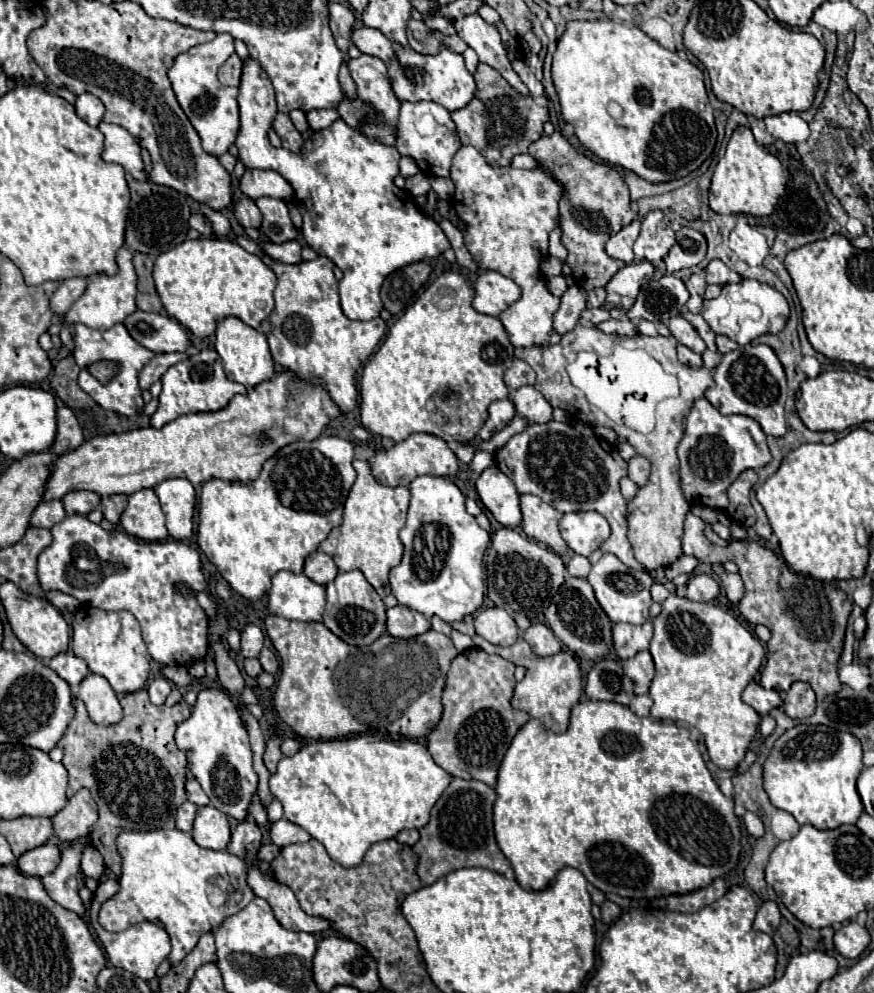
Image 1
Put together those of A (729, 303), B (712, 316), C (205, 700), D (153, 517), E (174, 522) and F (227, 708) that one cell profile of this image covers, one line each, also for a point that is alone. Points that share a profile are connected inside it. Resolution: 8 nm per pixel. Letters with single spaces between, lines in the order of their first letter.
A B
C F
D
E

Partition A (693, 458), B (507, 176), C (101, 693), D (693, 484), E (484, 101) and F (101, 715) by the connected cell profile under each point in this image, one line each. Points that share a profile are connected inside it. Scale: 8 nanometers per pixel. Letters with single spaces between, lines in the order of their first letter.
A D
B
C F
E

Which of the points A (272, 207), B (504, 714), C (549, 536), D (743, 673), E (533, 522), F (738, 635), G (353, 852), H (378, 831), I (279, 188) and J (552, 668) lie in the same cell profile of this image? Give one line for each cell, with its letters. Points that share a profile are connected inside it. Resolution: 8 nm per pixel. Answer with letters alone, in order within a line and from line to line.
A
B
C E
D F
G H
I
J

